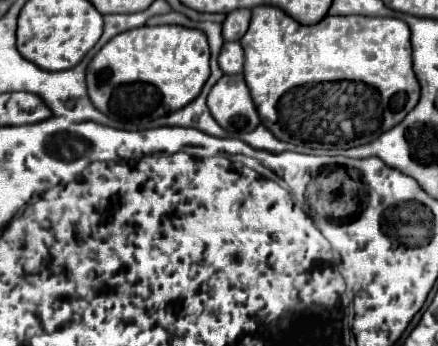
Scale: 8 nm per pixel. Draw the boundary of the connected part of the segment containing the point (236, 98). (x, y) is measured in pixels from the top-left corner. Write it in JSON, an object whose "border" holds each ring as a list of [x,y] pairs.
{"border":[[[223,75],[211,89],[207,107],[215,121],[231,133],[253,131],[259,125],[259,117],[243,75]]]}

